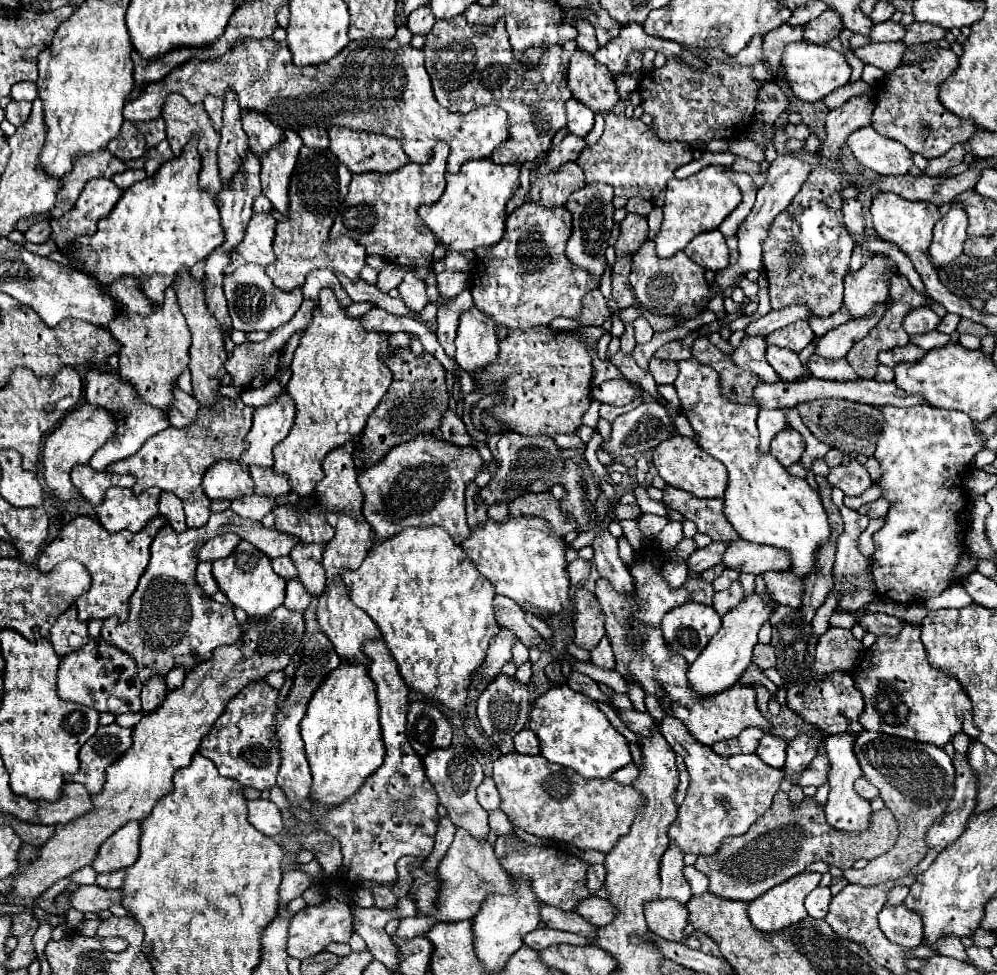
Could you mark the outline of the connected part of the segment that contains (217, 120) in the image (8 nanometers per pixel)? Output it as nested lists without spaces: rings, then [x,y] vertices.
[[[208,95],[208,99],[204,99],[204,109],[206,109],[208,117],[212,119],[214,129],[220,131],[220,127],[222,127],[222,99]]]

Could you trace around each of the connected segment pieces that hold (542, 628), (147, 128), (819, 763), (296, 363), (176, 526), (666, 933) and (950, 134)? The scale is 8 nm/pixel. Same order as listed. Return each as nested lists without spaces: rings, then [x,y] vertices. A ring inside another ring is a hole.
[[[526,613],[526,615],[524,615],[524,619],[526,619],[526,621],[528,621],[528,623],[530,623],[530,625],[532,625],[532,627],[542,635],[542,637],[552,637],[552,631],[548,629],[548,625],[546,625],[546,621],[544,621],[544,619],[538,619],[538,617],[536,617],[536,615],[532,615],[532,613],[530,613],[530,615]]]
[[[154,119],[154,121],[148,121],[148,123],[138,123],[136,127],[138,127],[138,131],[144,135],[148,149],[156,147],[160,141],[166,139],[164,121],[162,121],[162,119]]]
[[[814,757],[812,763],[808,765],[808,771],[804,771],[804,775],[800,775],[798,785],[820,787],[824,783],[828,783],[828,759],[826,757]]]
[[[330,289],[320,291],[320,303],[314,309],[312,323],[306,327],[306,331],[300,337],[298,349],[294,351],[294,359],[290,365],[292,377],[286,385],[286,393],[296,405],[294,425],[288,437],[274,447],[274,471],[288,475],[292,493],[296,493],[298,497],[312,495],[316,483],[324,477],[324,471],[322,471],[324,457],[332,449],[346,445],[348,441],[354,441],[362,433],[368,415],[388,391],[392,373],[382,361],[382,351],[390,349],[390,345],[386,343],[386,337],[388,337],[386,333],[364,331],[364,327],[360,325],[360,319],[350,319],[346,311],[338,305],[338,299],[334,297]]]
[[[162,493],[160,501],[158,501],[158,509],[160,509],[160,515],[164,515],[168,519],[168,523],[172,525],[172,529],[176,533],[184,533],[188,529],[188,525],[184,521],[182,503],[180,503],[180,499],[176,499],[176,495]]]
[[[656,899],[644,905],[644,915],[652,933],[666,941],[684,943],[684,927],[688,923],[686,907],[680,907],[680,903],[674,903],[672,899]]]
[[[936,49],[924,63],[905,63],[899,65],[890,77],[878,85],[876,109],[874,109],[874,129],[894,141],[906,145],[912,153],[920,153],[924,159],[934,159],[944,155],[956,143],[964,143],[976,133],[974,123],[968,123],[948,111],[944,111],[938,101],[938,83],[942,83],[950,71],[958,65],[958,57],[950,49]],[[922,123],[930,127],[930,135],[924,139]]]

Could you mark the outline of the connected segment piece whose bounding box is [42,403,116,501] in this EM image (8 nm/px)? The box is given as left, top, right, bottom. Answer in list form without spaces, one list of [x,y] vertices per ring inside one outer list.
[[[84,403],[76,409],[72,409],[64,421],[60,423],[58,429],[54,429],[46,441],[44,441],[44,449],[42,449],[42,461],[44,461],[44,477],[48,487],[52,489],[52,493],[62,499],[62,501],[70,501],[76,499],[80,493],[76,491],[76,487],[70,481],[70,471],[74,465],[80,463],[88,463],[90,457],[94,455],[94,451],[104,445],[112,435],[116,433],[116,417],[112,415],[110,409],[102,407],[102,405],[90,405]]]

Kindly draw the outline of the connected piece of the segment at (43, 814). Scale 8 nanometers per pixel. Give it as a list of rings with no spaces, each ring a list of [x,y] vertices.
[[[66,783],[64,795],[50,803],[50,801],[38,801],[40,805],[40,821],[44,825],[56,825],[56,823],[70,823],[72,819],[78,819],[94,809],[92,795],[80,785],[80,783]]]

